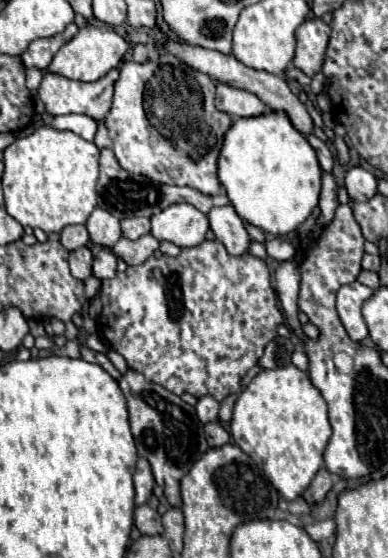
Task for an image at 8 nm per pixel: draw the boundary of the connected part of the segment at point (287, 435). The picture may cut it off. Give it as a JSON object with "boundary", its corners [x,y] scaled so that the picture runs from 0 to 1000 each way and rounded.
{"boundary":[[[760,654],[683,661],[616,704],[616,715],[601,733],[601,751],[595,751],[595,783],[626,805],[626,812],[637,812],[662,830],[662,837],[688,851],[688,858],[709,869],[719,887],[735,898],[755,898],[781,887],[802,858],[832,837],[832,808],[853,783],[843,722],[832,708],[807,694],[796,672],[765,661]]]}

